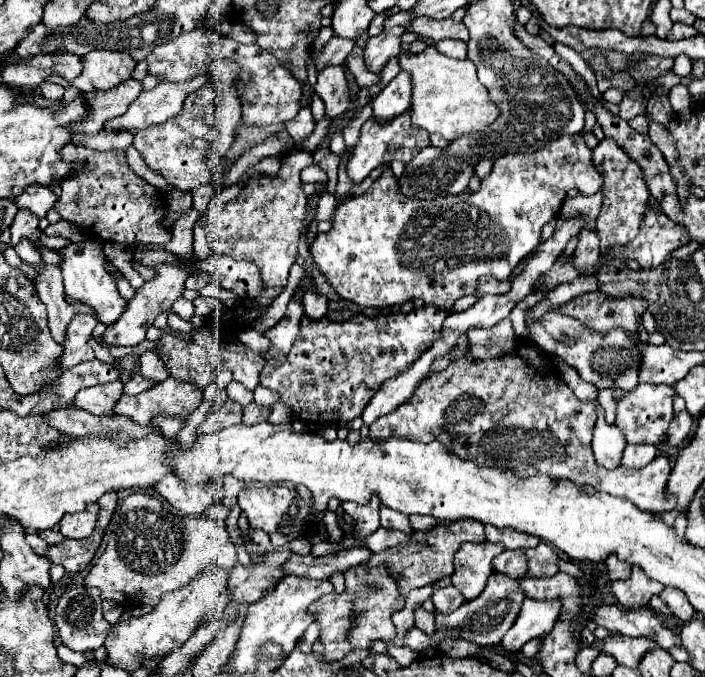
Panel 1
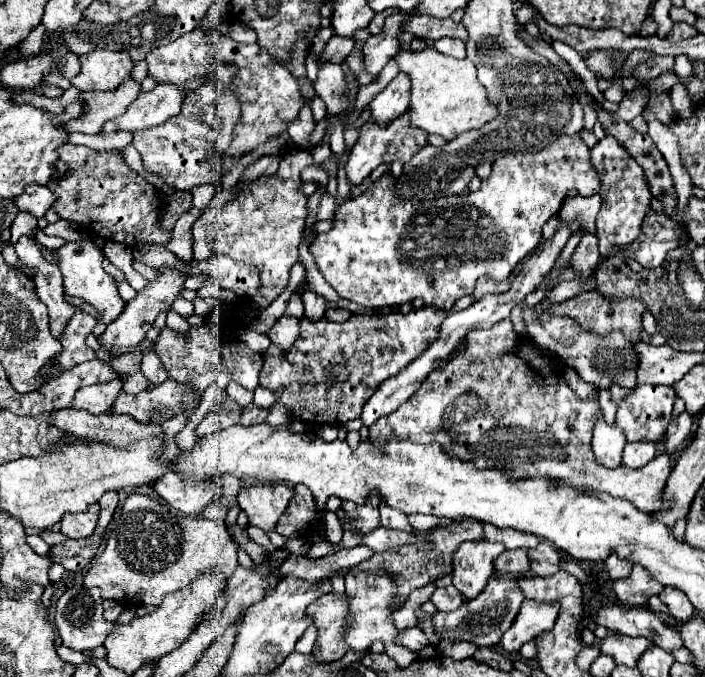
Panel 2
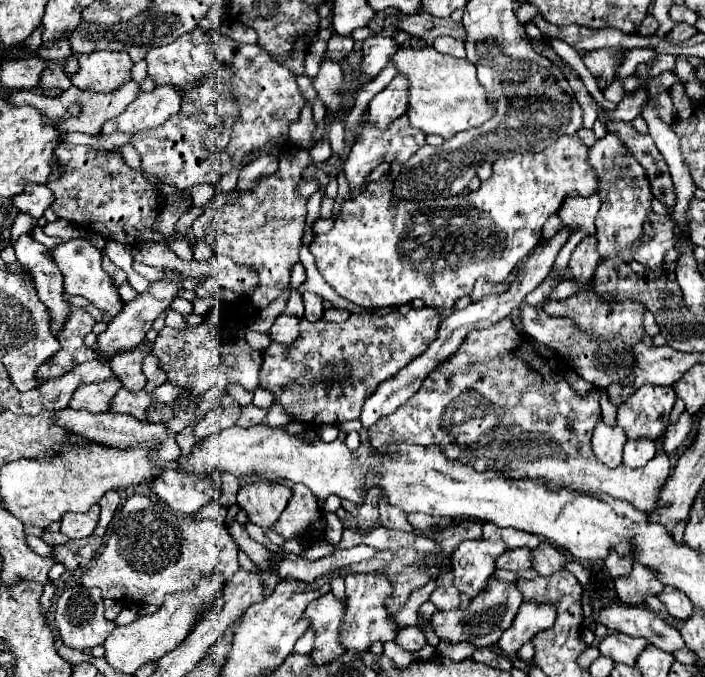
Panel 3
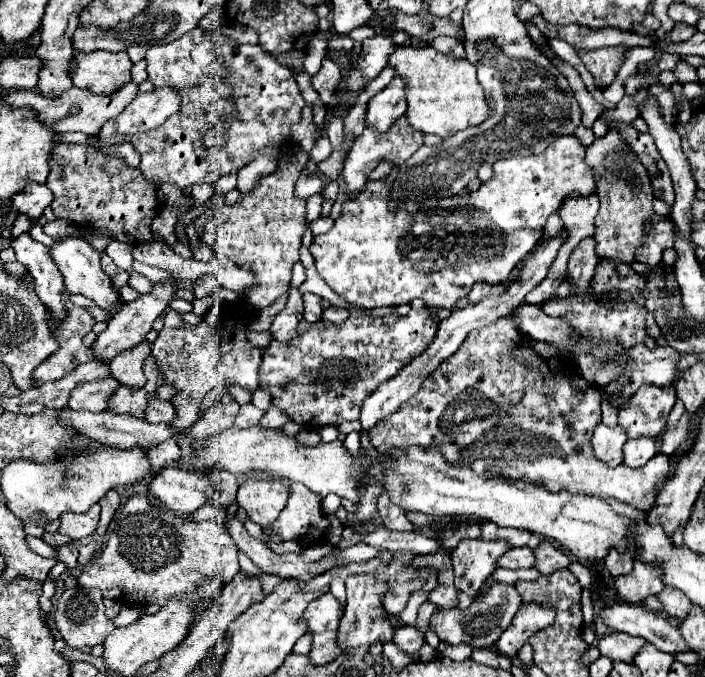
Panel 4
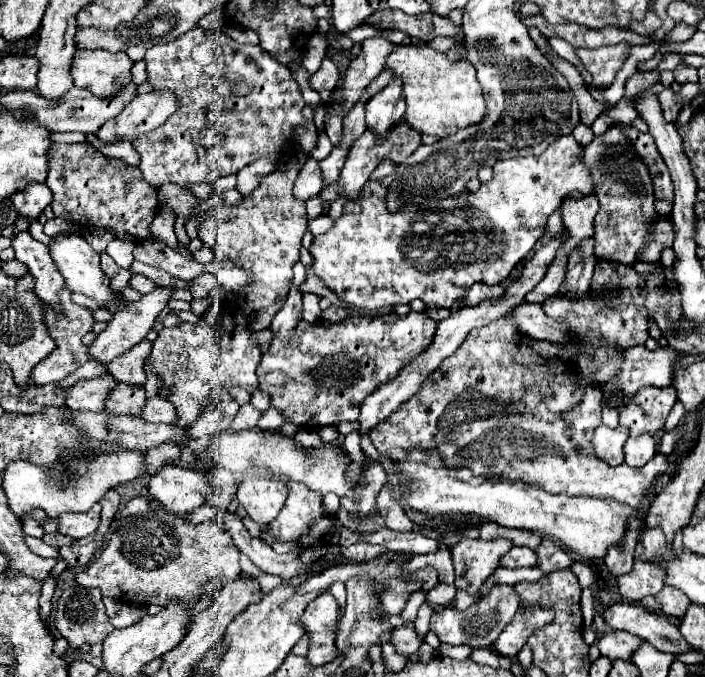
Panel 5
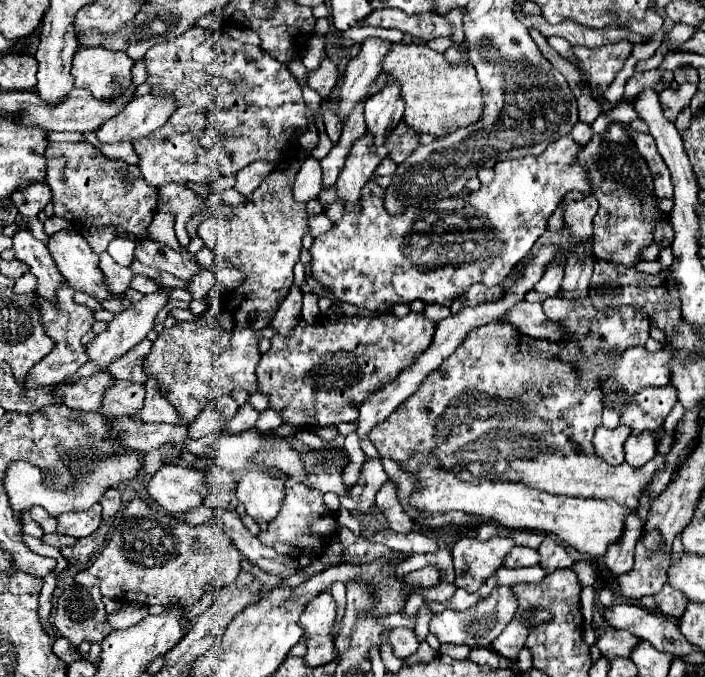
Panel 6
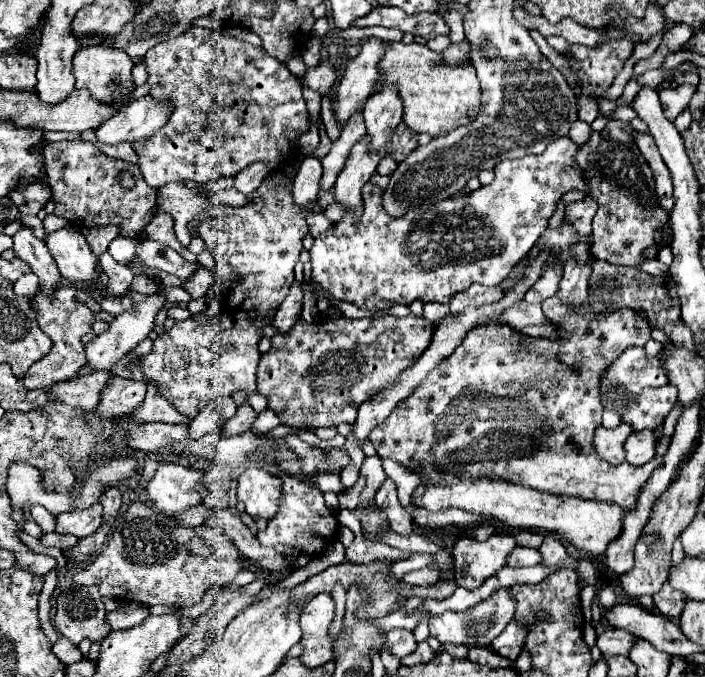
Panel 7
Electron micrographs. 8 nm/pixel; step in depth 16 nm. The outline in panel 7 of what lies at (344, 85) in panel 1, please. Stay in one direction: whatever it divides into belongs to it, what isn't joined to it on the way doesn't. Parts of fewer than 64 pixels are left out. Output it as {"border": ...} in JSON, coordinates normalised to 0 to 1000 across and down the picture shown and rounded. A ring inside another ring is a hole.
{"border":[[[457,92],[448,100],[437,100],[426,118],[431,127],[437,127],[454,139],[462,139],[477,121],[477,103],[468,92]]]}

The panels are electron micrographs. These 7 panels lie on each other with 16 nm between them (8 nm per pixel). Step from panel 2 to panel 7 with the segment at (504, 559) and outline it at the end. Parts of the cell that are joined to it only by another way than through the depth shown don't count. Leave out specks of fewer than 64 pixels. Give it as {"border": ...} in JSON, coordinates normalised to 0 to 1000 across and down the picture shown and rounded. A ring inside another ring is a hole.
{"border":[[[735,806],[726,821],[721,821],[721,836],[760,836],[769,830],[766,812]]]}

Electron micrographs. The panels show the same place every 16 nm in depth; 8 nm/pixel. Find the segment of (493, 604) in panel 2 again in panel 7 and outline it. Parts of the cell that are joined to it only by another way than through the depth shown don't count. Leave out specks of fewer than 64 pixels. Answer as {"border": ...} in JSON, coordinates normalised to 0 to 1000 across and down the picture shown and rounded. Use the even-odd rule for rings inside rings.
{"border":[[[709,869],[709,874],[701,874],[692,886],[658,901],[658,904],[630,904],[624,910],[610,913],[610,936],[621,942],[627,951],[658,951],[658,954],[692,954],[726,916],[732,901],[732,892],[726,880],[721,877],[721,869]]]}

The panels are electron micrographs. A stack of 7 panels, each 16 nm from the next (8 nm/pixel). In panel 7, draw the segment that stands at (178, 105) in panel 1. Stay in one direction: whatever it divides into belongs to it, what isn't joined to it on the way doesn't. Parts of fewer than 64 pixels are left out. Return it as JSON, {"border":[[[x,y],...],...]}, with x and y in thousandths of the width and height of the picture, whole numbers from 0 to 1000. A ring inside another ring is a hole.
{"border":[[[213,142],[196,145],[176,165],[153,174],[139,192],[139,213],[173,213],[173,210],[201,210],[213,204],[227,186],[235,183],[241,168],[241,154],[227,154]]]}

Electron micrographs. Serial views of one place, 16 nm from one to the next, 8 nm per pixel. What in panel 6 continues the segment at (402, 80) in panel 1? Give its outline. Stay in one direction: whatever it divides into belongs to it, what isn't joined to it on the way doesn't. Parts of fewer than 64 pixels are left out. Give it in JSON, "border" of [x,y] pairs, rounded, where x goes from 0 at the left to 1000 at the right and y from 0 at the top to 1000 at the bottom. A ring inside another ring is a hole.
{"border":[[[562,124],[545,127],[536,139],[525,142],[516,154],[516,174],[519,174],[519,192],[528,195],[528,213],[533,219],[550,207],[550,198],[556,198],[556,189],[567,183],[573,168],[573,151],[567,145],[567,130]]]}

